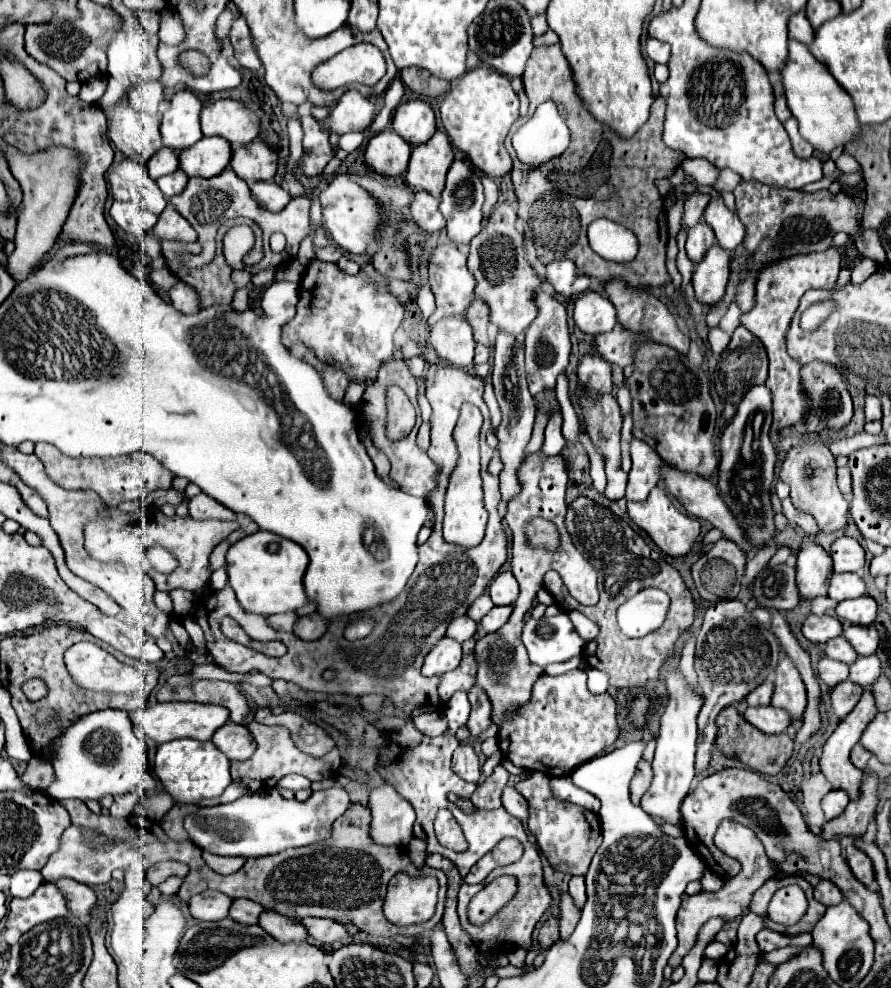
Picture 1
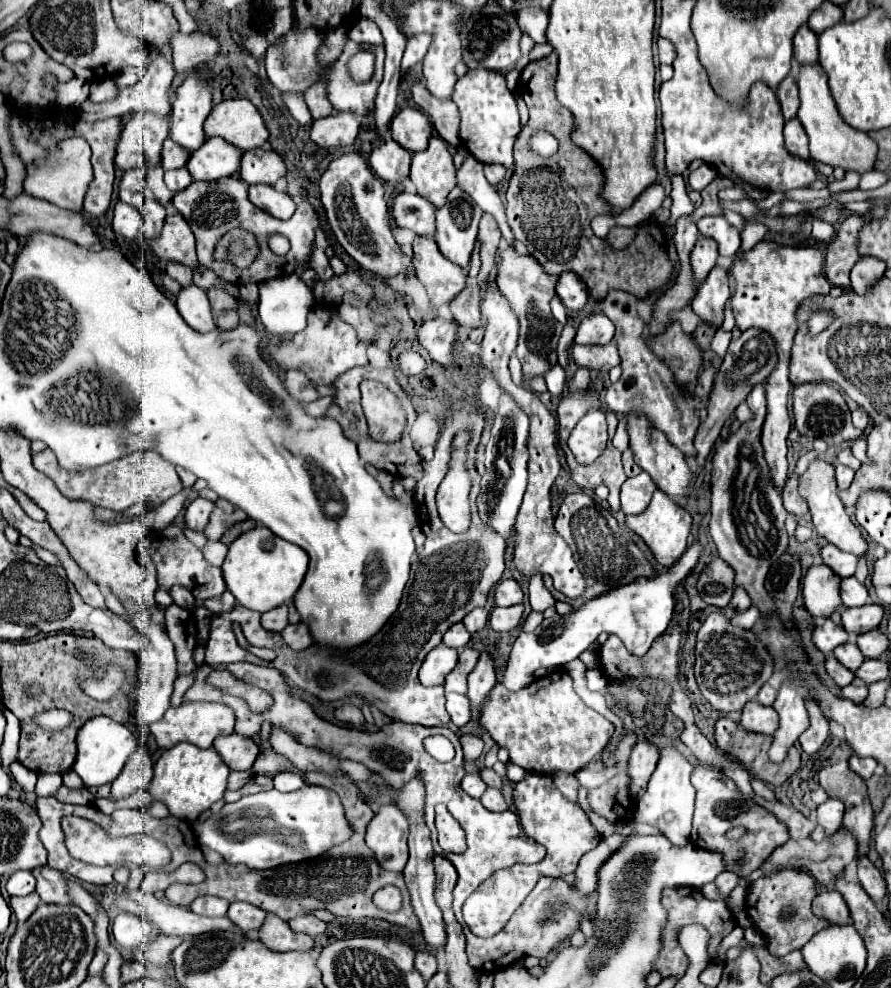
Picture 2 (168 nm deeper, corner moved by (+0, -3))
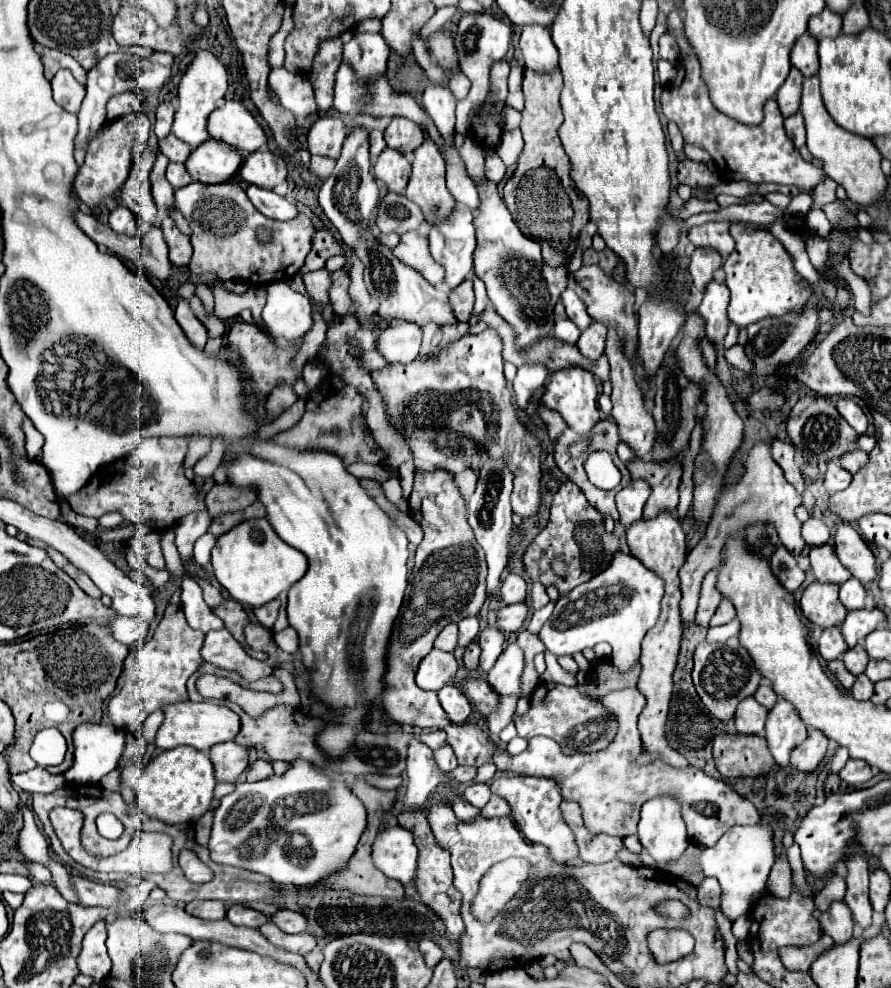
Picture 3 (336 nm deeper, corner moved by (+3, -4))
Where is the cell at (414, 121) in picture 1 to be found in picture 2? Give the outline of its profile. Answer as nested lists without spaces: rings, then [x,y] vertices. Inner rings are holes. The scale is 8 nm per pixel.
[[[403,109],[399,111],[391,125],[391,135],[393,139],[407,151],[411,153],[417,153],[417,151],[423,151],[427,147],[427,141],[433,133],[433,125],[431,125],[431,119],[419,111],[419,109]]]

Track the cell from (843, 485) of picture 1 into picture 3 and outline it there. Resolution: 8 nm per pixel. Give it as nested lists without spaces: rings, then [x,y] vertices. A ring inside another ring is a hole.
[[[830,462],[830,464],[828,464],[828,470],[826,470],[826,474],[824,474],[824,488],[826,488],[830,494],[848,488],[850,482],[852,482],[852,474],[846,472],[838,462]]]

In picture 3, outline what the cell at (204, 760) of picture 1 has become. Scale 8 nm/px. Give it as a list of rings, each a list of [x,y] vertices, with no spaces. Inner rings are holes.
[[[178,746],[174,750],[164,750],[142,770],[140,778],[132,782],[140,812],[164,824],[196,822],[202,814],[208,812],[214,786],[216,786],[214,766],[208,754],[194,750],[192,746]]]

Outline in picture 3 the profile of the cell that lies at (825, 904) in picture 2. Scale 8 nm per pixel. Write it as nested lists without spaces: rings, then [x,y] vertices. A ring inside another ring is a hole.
[[[834,902],[830,910],[820,916],[820,926],[822,932],[828,934],[836,944],[844,944],[854,936],[854,918],[844,902]]]

